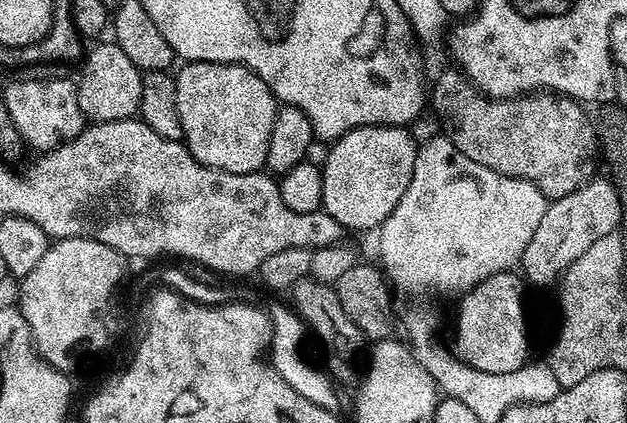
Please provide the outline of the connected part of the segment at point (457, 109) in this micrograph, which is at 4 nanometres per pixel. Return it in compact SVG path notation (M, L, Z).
M447 69L440 73L438 79L433 80L432 87L434 92L429 92L428 99L434 102L434 111L438 114L438 119L446 127L451 127L448 131L448 137L452 141L452 145L456 145L456 149L460 149L460 153L464 153L464 157L476 161L476 165L484 165L488 169L492 169L496 173L500 173L504 177L512 177L513 179L523 179L532 185L536 185L536 189L540 189L540 193L545 195L547 200L553 201L560 197L568 197L568 193L572 193L583 183L587 182L595 174L594 171L594 155L596 159L596 127L590 119L585 115L583 104L581 102L567 99L557 93L531 93L528 95L519 95L512 99L492 99L489 95L483 95L461 71L457 69Z

